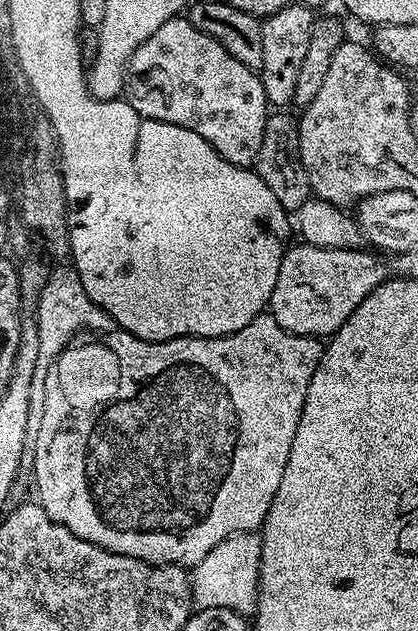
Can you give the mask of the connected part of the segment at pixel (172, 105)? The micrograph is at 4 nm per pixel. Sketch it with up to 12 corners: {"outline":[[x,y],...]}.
{"outline":[[189,20],[132,54],[124,99],[250,168],[261,75]]}

